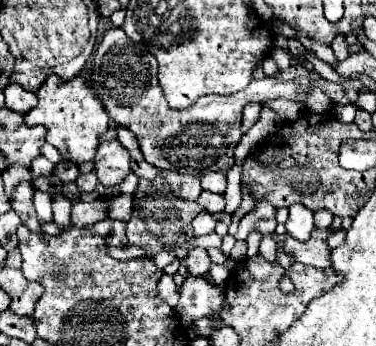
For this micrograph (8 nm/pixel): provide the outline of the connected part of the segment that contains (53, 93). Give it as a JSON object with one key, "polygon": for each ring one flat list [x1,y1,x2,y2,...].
{"polygon":[[84,74,74,76,72,80,62,80,58,76,48,76,46,82,36,92,38,106,32,108,26,118,28,124,42,124,46,126,46,142,56,146,66,160,74,164,82,164,86,160,92,160,98,146,98,134,108,130,110,116,104,110,104,104,96,96,94,84]]}

